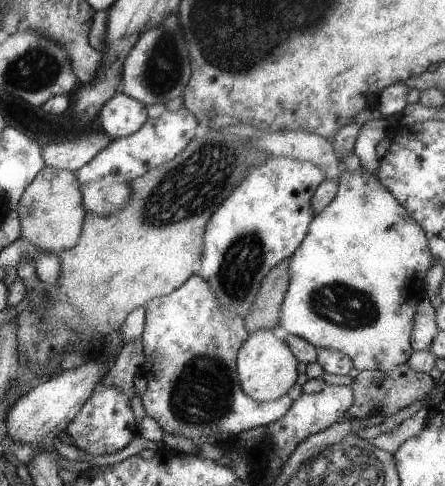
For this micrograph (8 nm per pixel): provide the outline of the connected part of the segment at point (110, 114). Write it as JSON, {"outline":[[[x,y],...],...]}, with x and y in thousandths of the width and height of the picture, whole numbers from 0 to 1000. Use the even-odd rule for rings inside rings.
{"outline":[[[263,187],[231,214],[218,253],[249,286],[263,286],[303,274],[330,243],[326,218],[315,208]]]}

